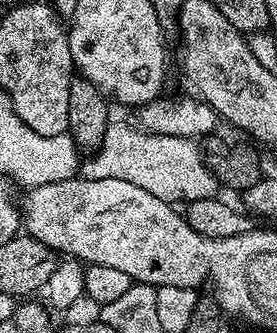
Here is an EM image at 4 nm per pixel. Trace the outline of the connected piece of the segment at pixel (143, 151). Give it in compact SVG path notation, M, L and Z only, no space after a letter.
M107 123L98 147L87 155L90 156L87 160L85 157L81 161L80 172L85 179L120 178L124 182L132 182L132 186L140 186L140 190L148 190L148 194L156 194L156 198L171 202L208 200L217 193L214 191L219 191L220 185L206 167L199 145L194 140L143 132L133 123L114 123Z

